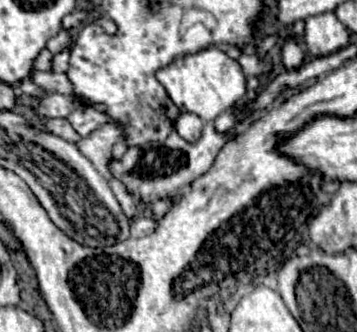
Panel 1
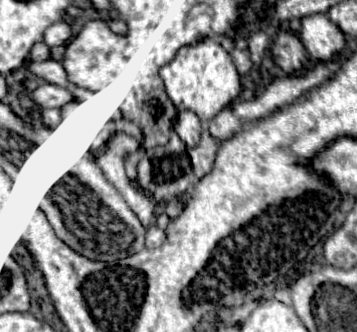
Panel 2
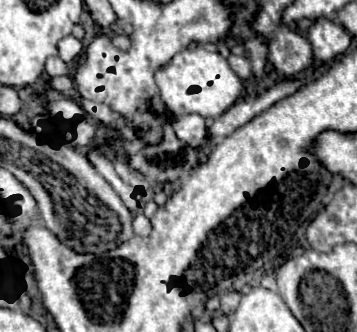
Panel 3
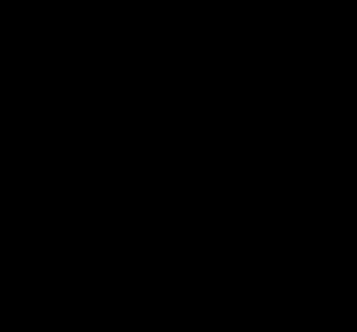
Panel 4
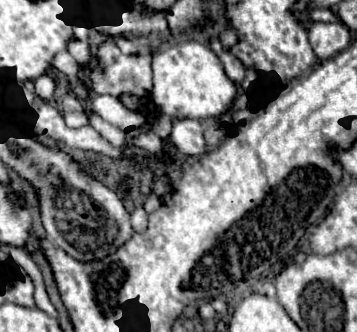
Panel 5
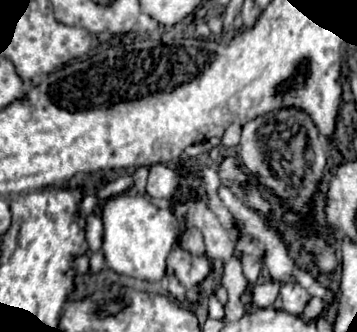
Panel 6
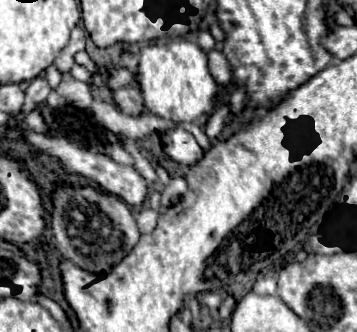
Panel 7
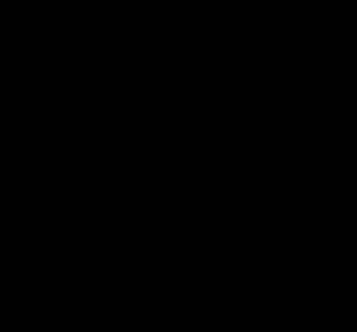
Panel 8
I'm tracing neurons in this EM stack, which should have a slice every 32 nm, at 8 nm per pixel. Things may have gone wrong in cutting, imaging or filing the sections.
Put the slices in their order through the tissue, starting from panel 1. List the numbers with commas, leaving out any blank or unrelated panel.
1, 2, 3, 5, 6, 7

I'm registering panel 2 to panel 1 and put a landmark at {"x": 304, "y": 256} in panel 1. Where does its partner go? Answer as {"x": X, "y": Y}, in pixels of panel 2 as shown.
{"x": 317, "y": 272}

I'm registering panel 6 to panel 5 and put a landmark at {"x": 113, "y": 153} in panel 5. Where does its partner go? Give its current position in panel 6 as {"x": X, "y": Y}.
{"x": 230, "y": 197}

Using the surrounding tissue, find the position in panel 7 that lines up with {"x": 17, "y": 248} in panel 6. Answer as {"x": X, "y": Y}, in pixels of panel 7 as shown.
{"x": 300, "y": 28}

